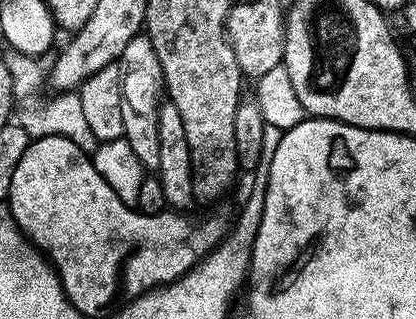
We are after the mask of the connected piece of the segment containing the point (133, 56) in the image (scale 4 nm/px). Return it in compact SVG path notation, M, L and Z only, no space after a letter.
M138 36L123 49L119 59L121 69L121 90L124 138L131 144L131 151L141 161L144 169L156 171L159 164L159 124L157 111L163 101L163 83L159 56L147 36Z

